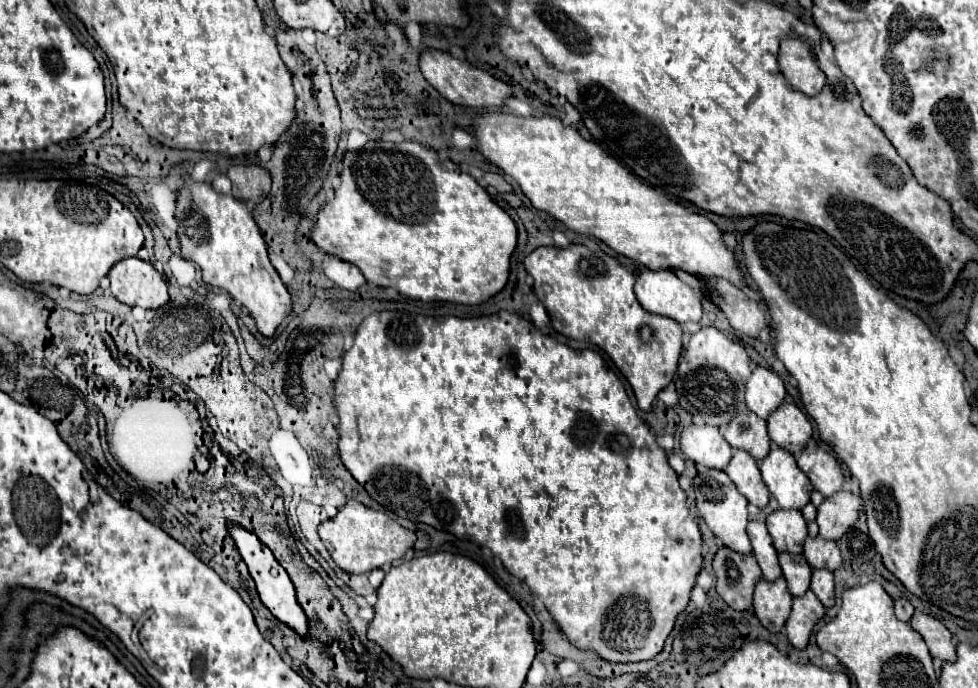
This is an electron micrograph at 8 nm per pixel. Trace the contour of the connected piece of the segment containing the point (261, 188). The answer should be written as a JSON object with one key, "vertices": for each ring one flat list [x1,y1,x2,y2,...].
{"vertices":[[231,166,227,176,233,182,233,196,249,206,263,202,271,190,271,176,261,166]]}

